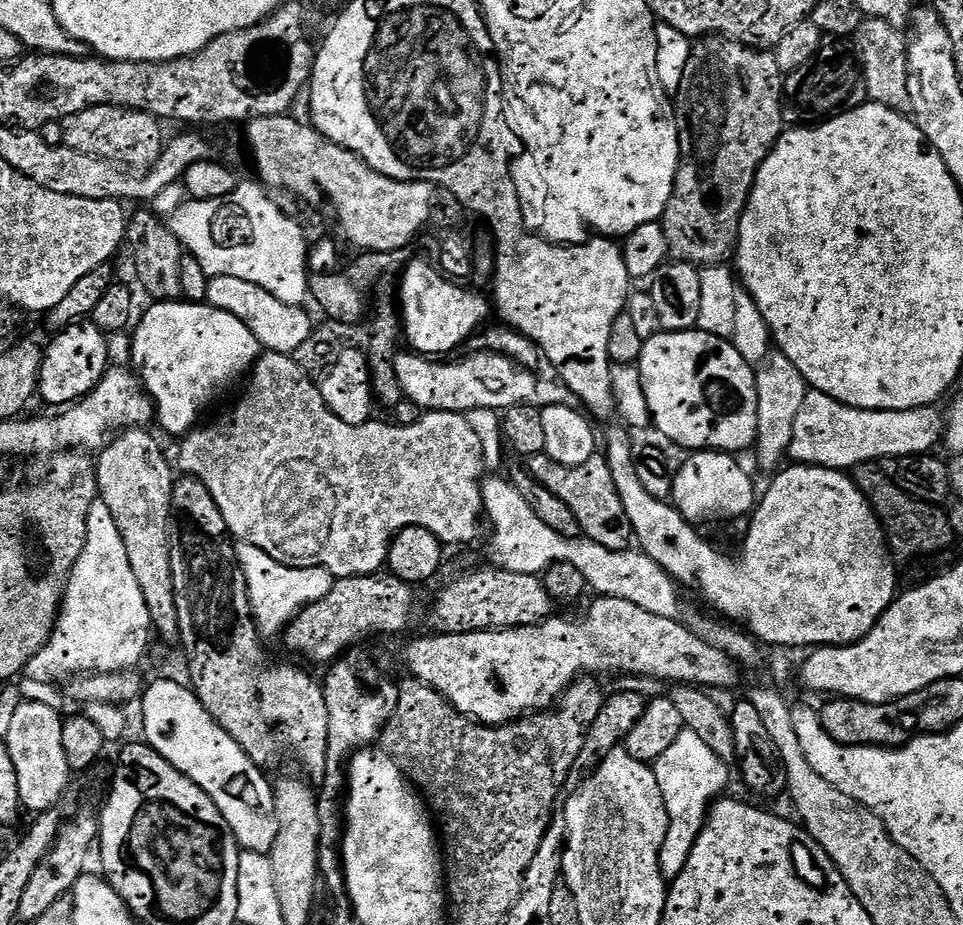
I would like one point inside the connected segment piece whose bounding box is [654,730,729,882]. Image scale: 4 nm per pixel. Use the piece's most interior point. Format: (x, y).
(691, 775)

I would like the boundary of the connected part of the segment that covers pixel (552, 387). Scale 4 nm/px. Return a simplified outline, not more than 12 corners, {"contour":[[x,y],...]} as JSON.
{"contour":[[498,352],[465,360],[396,357],[405,397],[424,412],[532,404],[573,407],[539,380]]}

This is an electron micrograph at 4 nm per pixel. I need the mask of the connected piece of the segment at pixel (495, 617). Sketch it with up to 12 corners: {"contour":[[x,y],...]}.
{"contour":[[499,566],[452,580],[432,604],[440,634],[541,624],[540,576]]}

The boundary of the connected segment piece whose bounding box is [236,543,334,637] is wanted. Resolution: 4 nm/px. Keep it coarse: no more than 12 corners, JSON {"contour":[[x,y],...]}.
{"contour":[[237,543],[256,627],[279,637],[326,598],[325,568],[291,568]]}

